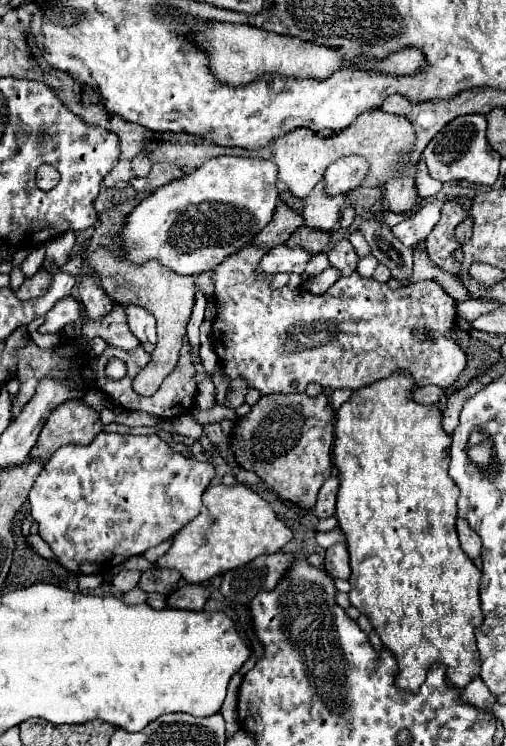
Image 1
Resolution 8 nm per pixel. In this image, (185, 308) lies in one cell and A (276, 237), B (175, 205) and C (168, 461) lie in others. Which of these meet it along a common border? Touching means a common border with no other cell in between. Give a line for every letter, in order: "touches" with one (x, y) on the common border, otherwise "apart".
A: apart
B: touches (151, 260)
C: apart

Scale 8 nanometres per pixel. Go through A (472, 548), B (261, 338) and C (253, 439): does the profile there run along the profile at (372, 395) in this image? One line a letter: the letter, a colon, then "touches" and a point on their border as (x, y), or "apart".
A: touches (459, 541)
B: touches (389, 376)
C: touches (333, 441)

